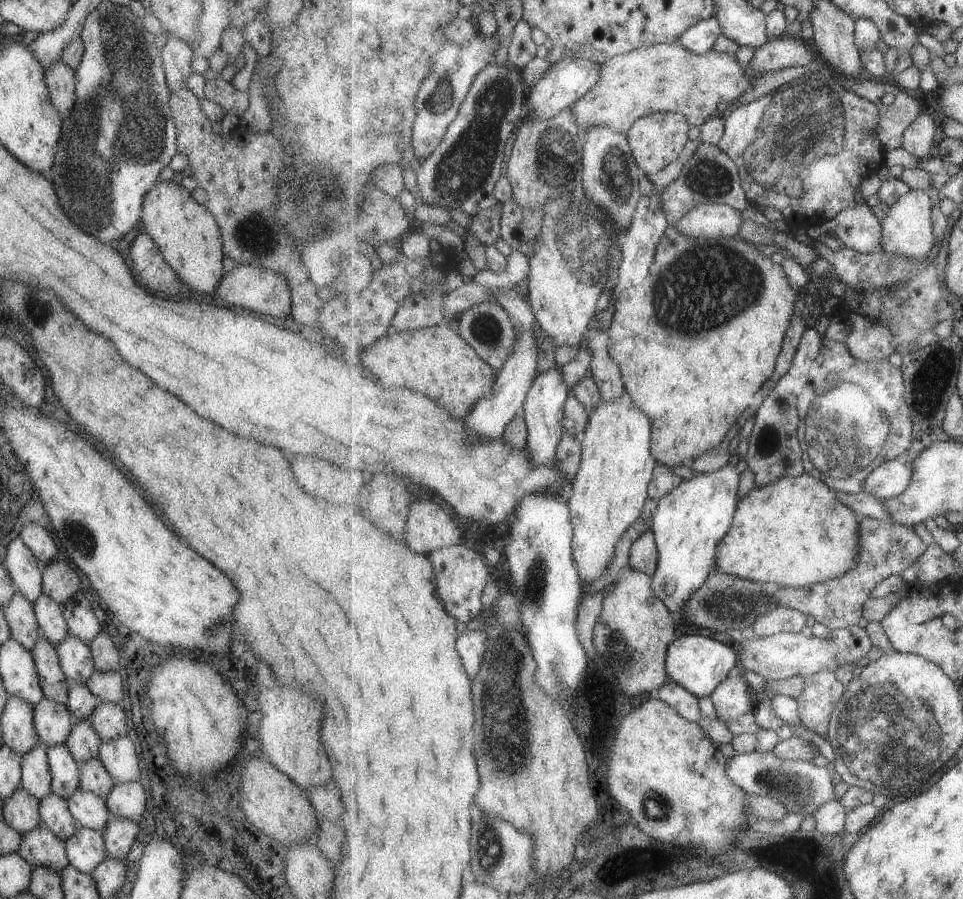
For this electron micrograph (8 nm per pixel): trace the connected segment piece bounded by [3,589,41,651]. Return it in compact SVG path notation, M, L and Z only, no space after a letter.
M15 589L11 600L3 608L3 615L10 631L10 638L19 642L25 650L31 651L41 637L32 603L25 600Z

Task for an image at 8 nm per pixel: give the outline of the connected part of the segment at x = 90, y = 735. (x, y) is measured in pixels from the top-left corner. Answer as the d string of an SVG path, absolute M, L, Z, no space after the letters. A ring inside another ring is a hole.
M74 720L71 732L65 738L64 746L77 765L81 767L81 764L87 762L89 758L98 758L99 742L99 736L91 727L89 720Z

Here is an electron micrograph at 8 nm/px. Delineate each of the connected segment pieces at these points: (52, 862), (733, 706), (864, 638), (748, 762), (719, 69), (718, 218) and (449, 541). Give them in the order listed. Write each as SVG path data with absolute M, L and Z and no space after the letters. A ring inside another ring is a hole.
M40 822L39 828L23 834L17 853L31 867L43 866L49 870L61 871L67 866L68 861L64 852L63 841L51 834L51 830Z
M732 673L710 697L720 719L742 717L751 712L753 690L741 674Z
M856 625L845 630L833 630L830 638L779 632L779 634L763 636L763 638L757 636L752 640L743 639L739 644L740 661L744 668L770 680L813 676L823 670L837 672L841 666L867 657L869 650L874 646L866 630Z
M751 752L733 756L727 764L727 776L748 794L771 796L781 800L790 812L813 812L821 804L835 798L835 774L811 762L781 760L771 752Z
M660 43L654 46L640 47L625 55L611 58L603 64L601 80L591 88L584 98L572 105L579 127L586 131L591 126L609 126L613 130L628 133L639 118L653 113L680 113L688 119L691 127L703 127L713 118L723 116L723 113L733 101L755 86L757 76L747 74L747 66L737 62L733 54L718 52L713 48L706 54L695 54L681 44Z
M702 203L673 226L687 238L721 239L738 237L743 222L741 212L727 204Z
M415 500L411 503L405 544L416 554L429 556L435 550L460 543L461 529L435 502Z

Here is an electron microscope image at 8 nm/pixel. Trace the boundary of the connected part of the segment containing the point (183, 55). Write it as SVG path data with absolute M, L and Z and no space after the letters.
M162 30L167 40L163 47L160 47L160 60L162 61L162 68L164 78L168 90L179 90L179 88L186 88L183 84L185 78L192 73L191 64L193 57L192 47L183 42L183 38L177 38L173 34L169 34L167 30Z

